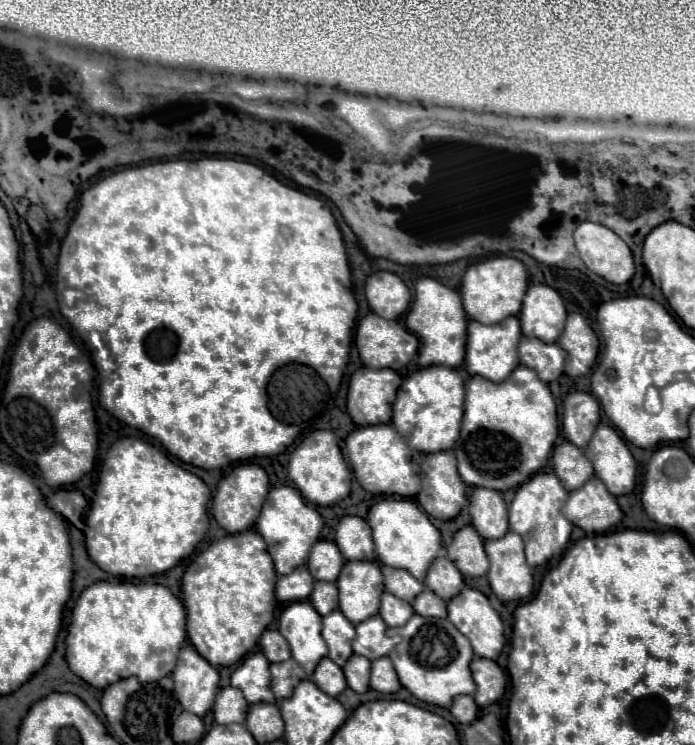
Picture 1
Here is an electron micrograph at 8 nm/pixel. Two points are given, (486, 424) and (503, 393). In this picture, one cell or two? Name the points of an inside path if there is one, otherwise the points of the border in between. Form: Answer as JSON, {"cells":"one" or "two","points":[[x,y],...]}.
{"cells":"one","points":[[491,425],[491,406]]}

